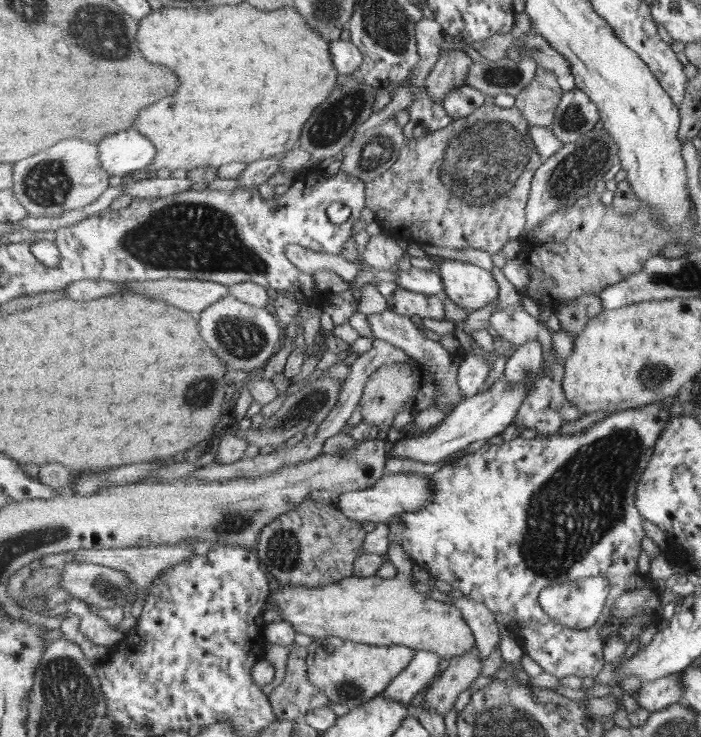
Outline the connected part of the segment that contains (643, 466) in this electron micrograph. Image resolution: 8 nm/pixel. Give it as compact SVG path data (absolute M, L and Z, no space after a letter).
M663 401L651 403L644 406L629 408L624 411L610 413L601 421L588 426L585 430L578 434L561 436L560 434L551 436L536 436L533 439L511 438L505 440L500 446L486 445L479 450L468 454L452 464L447 464L440 468L430 477L432 481L432 504L415 512L401 513L395 515L387 524L390 527L388 533L388 542L390 549L393 544L401 544L403 550L408 553L412 561L421 569L428 572L431 577L436 580L444 580L455 589L463 592L463 596L473 599L487 605L493 611L498 624L504 625L506 628L514 631L516 636L524 637L524 648L526 654L540 665L544 672L552 674L555 677L579 676L579 678L595 677L601 674L605 668L605 656L603 656L603 644L608 639L601 638L599 632L583 632L577 628L566 627L558 620L553 619L544 611L540 603L541 591L545 587L555 584L561 584L575 579L584 579L585 577L603 576L611 581L611 590L607 599L605 616L599 617L597 623L592 627L595 630L601 628L607 618L611 615L611 608L615 604L615 598L625 595L632 586L633 573L639 571L638 556L641 555L641 540L645 538L645 530L643 530L643 520L646 518L641 514L640 509L636 506L636 489L639 488L640 478L643 472L647 471L648 465L652 460L653 452L655 452L656 440L661 437L664 429L668 427L667 422L671 420L669 408L663 408Z

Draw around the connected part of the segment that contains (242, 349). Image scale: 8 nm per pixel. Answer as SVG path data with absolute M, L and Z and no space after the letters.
M228 294L198 315L201 336L205 342L233 370L260 369L281 350L283 325L269 312L268 307L258 307Z

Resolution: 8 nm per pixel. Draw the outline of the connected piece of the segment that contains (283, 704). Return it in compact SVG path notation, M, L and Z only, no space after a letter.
M292 645L289 666L280 685L268 695L279 719L297 721L315 708L328 707L329 698L310 681L308 647Z

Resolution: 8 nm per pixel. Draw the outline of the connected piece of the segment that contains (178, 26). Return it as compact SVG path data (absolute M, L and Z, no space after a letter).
M246 1L244 4L230 5L225 8L207 6L206 8L163 8L163 10L155 10L149 18L145 18L141 22L139 46L145 52L145 58L149 62L159 62L159 64L165 64L169 68L175 68L175 72L181 76L181 82L183 82L175 96L167 98L165 102L157 102L151 108L145 108L145 112L141 112L141 116L139 116L141 132L145 132L145 136L149 136L149 139L157 147L157 156L152 163L154 169L179 170L179 168L185 168L185 170L193 170L193 168L201 168L201 166L221 168L221 166L231 164L231 162L252 163L293 150L300 142L305 124L313 116L318 106L332 95L331 92L337 88L337 82L339 82L340 73L333 63L333 53L329 51L331 50L330 42L307 24L307 20L300 14L299 10L291 7L283 8L279 12L263 12Z

